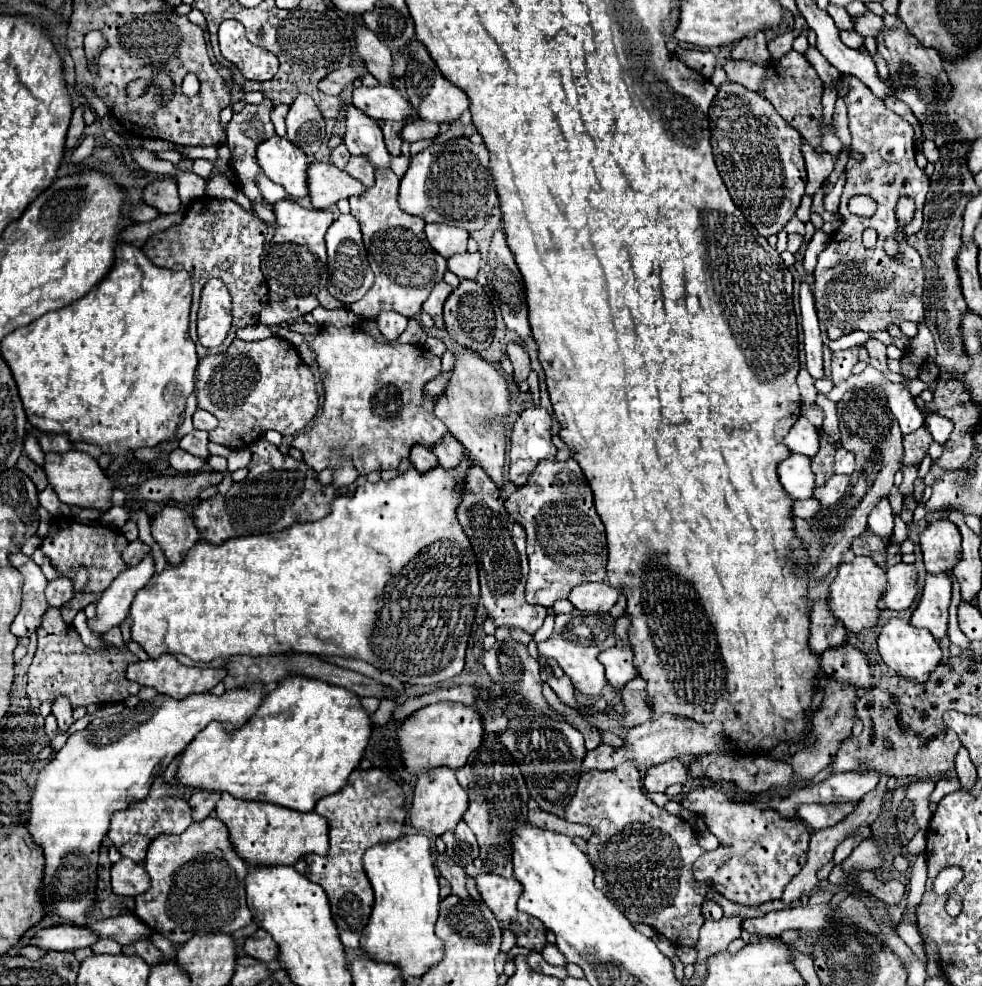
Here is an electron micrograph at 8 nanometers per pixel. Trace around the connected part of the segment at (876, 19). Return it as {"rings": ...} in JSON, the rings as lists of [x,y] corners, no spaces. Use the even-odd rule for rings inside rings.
{"rings":[[[865,10],[859,18],[851,18],[853,24],[855,24],[855,30],[861,34],[861,36],[877,36],[879,30],[883,30],[883,20],[881,16],[873,14],[871,10]]]}

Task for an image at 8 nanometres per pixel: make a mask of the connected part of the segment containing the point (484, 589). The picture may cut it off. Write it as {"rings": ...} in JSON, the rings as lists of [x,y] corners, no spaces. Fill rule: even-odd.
{"rings":[[[471,466],[463,484],[463,502],[457,510],[459,522],[465,534],[471,540],[479,562],[479,582],[481,582],[481,602],[487,608],[487,614],[495,618],[495,626],[523,628],[529,634],[535,634],[547,610],[543,606],[531,606],[525,602],[525,582],[529,574],[527,554],[525,554],[525,530],[507,514],[501,490],[495,482],[483,472],[481,466]]]}

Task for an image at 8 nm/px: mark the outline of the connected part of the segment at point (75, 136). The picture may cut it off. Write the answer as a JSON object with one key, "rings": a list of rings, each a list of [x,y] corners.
{"rings":[[[77,108],[73,112],[73,118],[71,118],[71,126],[67,130],[67,138],[65,138],[65,148],[71,150],[79,144],[79,138],[83,134],[83,128],[85,128],[85,122],[83,122],[83,108]]]}

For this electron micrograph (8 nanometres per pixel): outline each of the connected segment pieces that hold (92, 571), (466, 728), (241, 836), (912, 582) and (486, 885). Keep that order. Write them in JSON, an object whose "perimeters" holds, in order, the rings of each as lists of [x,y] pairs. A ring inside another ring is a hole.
{"perimeters":[[[[63,518],[63,520],[57,520],[51,524],[49,534],[43,538],[41,548],[51,558],[51,564],[55,566],[55,570],[59,570],[59,574],[69,580],[75,578],[75,572],[81,566],[89,570],[89,584],[81,592],[103,592],[127,568],[121,558],[121,552],[125,550],[127,544],[129,542],[125,540],[125,536],[115,528],[87,526],[77,520]]],[[[439,702],[413,712],[407,720],[403,720],[397,732],[397,746],[403,758],[403,766],[411,774],[423,774],[437,766],[457,770],[465,766],[469,754],[479,748],[481,740],[483,740],[483,724],[479,712],[473,706],[453,702]]],[[[221,794],[217,802],[217,818],[227,826],[229,840],[249,866],[293,866],[307,854],[327,856],[329,850],[329,828],[327,820],[315,812],[297,812],[267,802],[245,802],[235,800],[231,794]]],[[[895,564],[887,568],[889,586],[883,594],[881,606],[889,610],[907,610],[917,596],[917,568],[915,564]]],[[[495,874],[477,876],[477,890],[495,914],[501,928],[511,930],[517,938],[517,946],[541,952],[547,944],[547,928],[537,920],[517,910],[517,898],[521,896],[521,884],[515,878],[501,878]]]]}

